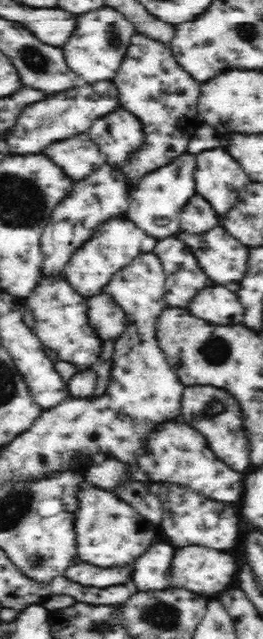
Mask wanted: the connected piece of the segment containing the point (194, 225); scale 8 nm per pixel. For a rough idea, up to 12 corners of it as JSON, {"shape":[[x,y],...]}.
{"shape":[[193,196],[181,212],[181,231],[203,236],[219,226],[211,206]]}

